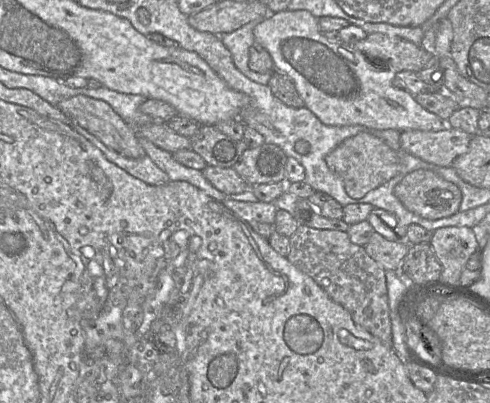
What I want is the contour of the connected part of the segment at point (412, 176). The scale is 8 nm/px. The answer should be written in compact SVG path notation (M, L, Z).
M426 169L405 175L394 187L393 194L407 210L428 220L454 215L462 201L457 185Z

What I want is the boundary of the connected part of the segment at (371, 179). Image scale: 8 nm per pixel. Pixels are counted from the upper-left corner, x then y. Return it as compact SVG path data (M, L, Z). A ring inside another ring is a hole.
M362 131L344 140L325 157L328 168L339 175L346 193L354 199L364 197L368 192L388 182L400 172L399 158L382 139L368 131Z

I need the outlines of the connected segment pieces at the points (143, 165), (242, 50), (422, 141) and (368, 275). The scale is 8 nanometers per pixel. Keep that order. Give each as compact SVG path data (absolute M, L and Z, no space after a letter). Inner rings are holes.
M76 127L76 131L97 147L105 157L130 175L150 185L162 185L170 181L168 175L160 169L149 156L144 155L138 159L127 158L107 147L96 136L82 127Z
M256 19L220 36L221 41L230 51L233 62L238 70L245 73L246 64L249 64L249 49L255 43L254 28L263 19Z
M451 127L441 131L408 130L401 132L400 145L425 162L449 167L455 158L468 152L471 138L468 133Z
M299 225L289 240L287 259L290 263L311 277L333 301L344 307L358 326L393 348L385 270L367 254L365 248L352 243L347 232L304 225Z

